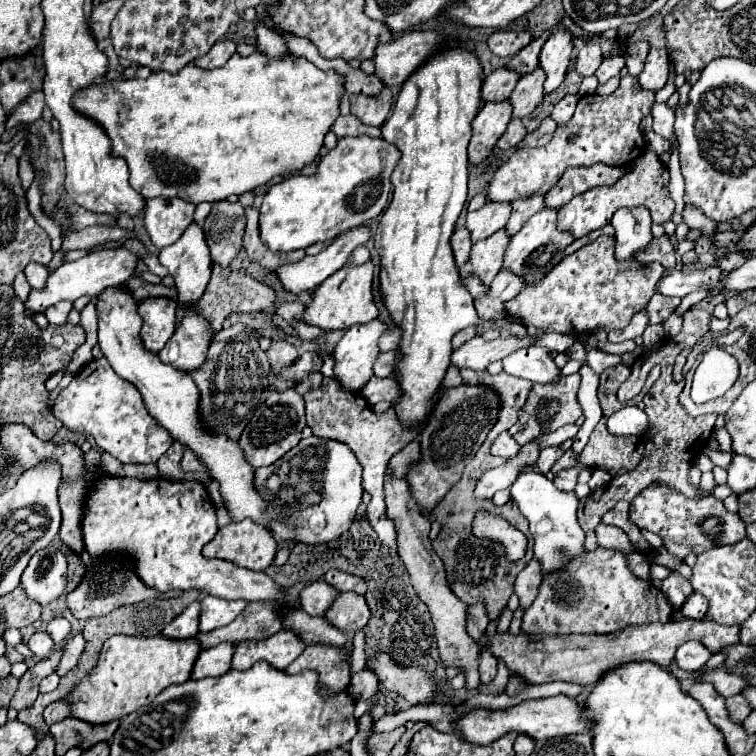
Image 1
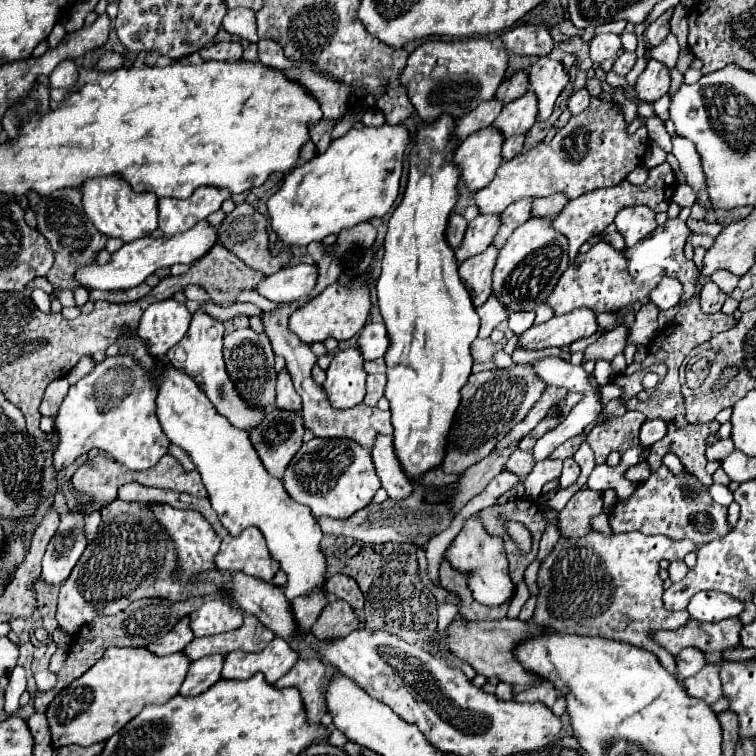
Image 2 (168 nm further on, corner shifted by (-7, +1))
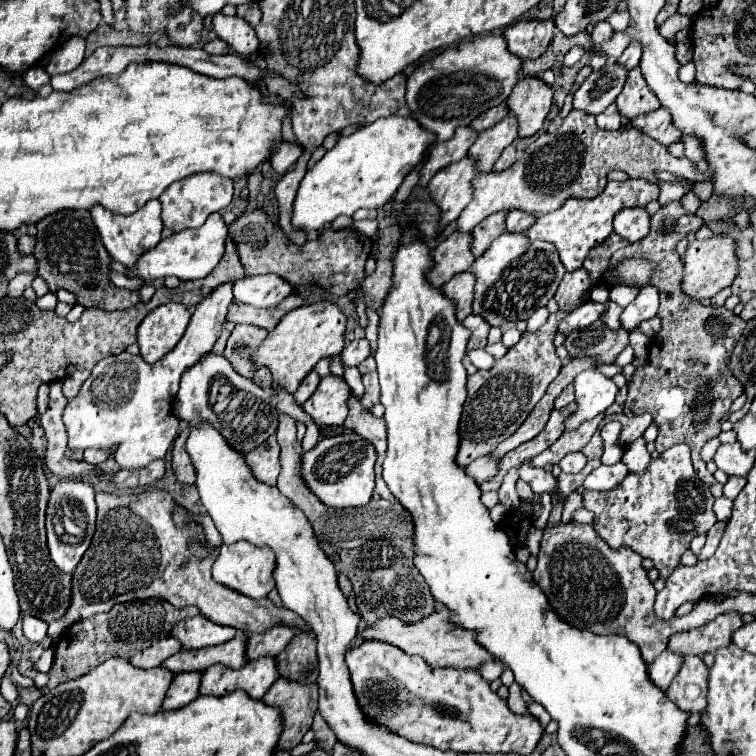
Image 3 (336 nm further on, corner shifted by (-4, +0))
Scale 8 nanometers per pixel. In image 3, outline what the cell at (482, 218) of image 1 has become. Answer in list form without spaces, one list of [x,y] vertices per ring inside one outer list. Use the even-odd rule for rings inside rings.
[[[469,232],[445,234],[431,252],[431,258],[433,258],[433,268],[429,270],[427,280],[435,288],[447,284],[455,274],[467,272],[475,260],[471,254]]]

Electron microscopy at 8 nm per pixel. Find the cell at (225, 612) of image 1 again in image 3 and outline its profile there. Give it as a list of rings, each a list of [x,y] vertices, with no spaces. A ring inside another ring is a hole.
[[[201,614],[181,620],[171,630],[171,636],[177,638],[185,650],[199,650],[199,648],[207,648],[207,646],[217,646],[217,644],[231,640],[235,634],[237,634],[235,628],[219,626]]]

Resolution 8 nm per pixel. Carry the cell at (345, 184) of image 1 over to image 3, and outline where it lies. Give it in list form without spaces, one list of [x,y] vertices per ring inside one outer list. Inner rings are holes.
[[[391,116],[375,120],[369,126],[355,130],[351,136],[341,136],[337,144],[305,174],[293,204],[293,228],[311,232],[321,230],[337,216],[353,216],[359,208],[381,208],[401,186],[403,178],[425,158],[425,150],[433,144],[433,132],[425,132],[411,116]]]

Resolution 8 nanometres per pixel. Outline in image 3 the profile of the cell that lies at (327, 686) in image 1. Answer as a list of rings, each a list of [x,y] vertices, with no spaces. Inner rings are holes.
[[[279,678],[267,690],[263,702],[277,708],[283,718],[283,734],[277,742],[275,752],[291,750],[301,742],[303,734],[311,728],[313,714],[317,712],[317,686],[301,686],[285,678]]]

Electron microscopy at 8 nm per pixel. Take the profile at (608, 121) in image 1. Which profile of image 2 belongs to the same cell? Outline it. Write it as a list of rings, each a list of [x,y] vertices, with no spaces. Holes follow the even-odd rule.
[[[592,97],[590,105],[576,117],[570,117],[570,121],[566,123],[566,127],[562,127],[552,143],[538,143],[536,147],[516,155],[516,159],[512,161],[504,161],[498,171],[496,177],[492,179],[492,183],[480,191],[476,191],[474,201],[480,209],[480,213],[502,213],[510,203],[524,199],[524,197],[548,197],[550,193],[556,191],[564,191],[568,195],[568,199],[576,199],[592,189],[598,187],[612,187],[618,185],[620,181],[626,179],[626,175],[642,165],[644,153],[650,146],[648,131],[645,125],[641,126],[635,133],[628,133],[628,123],[624,119],[624,111],[616,105],[610,105],[608,101],[600,99],[600,97]]]

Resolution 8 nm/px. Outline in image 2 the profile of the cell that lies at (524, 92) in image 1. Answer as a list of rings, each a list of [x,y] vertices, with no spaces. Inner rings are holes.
[[[524,93],[520,99],[504,105],[502,113],[496,117],[496,129],[504,133],[504,137],[526,133],[536,123],[536,95]]]

